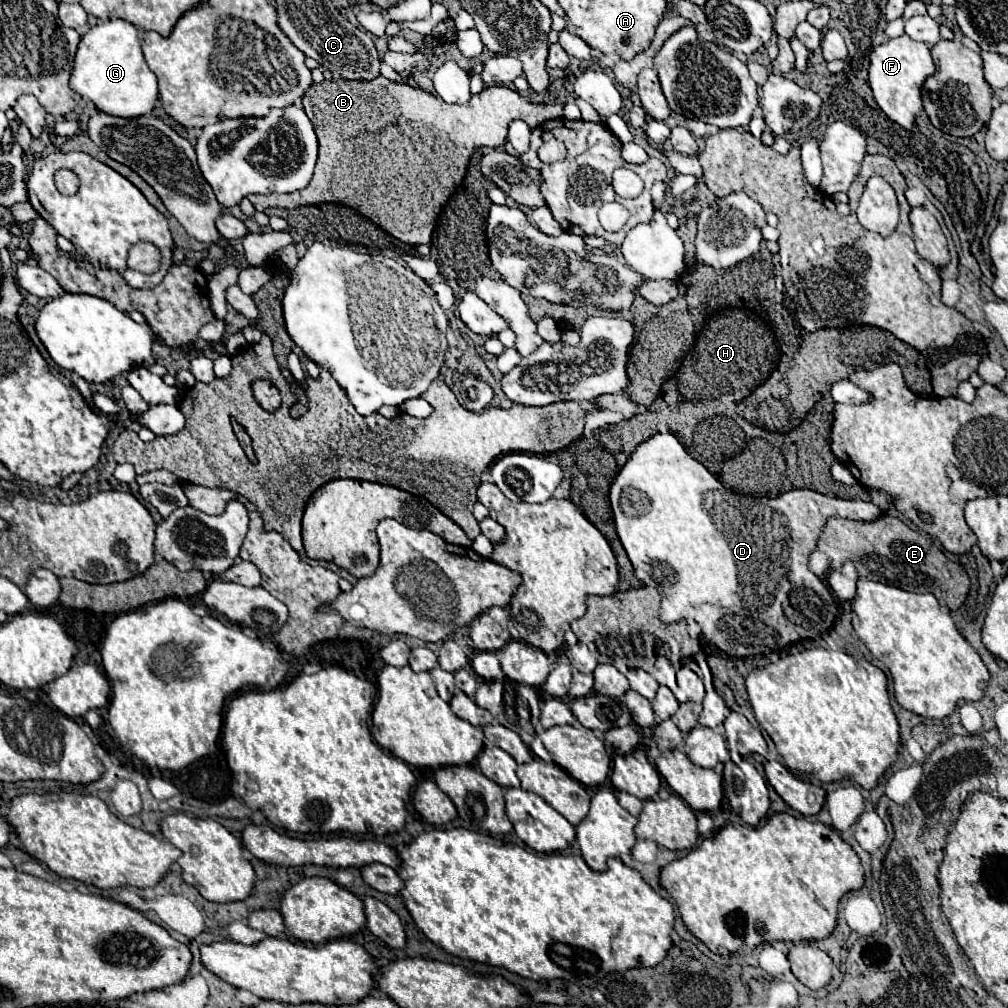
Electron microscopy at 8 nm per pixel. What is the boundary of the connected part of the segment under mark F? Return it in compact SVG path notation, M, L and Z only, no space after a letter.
M906 35L890 39L888 43L882 43L872 49L868 71L870 71L870 85L874 91L874 99L880 105L880 109L900 127L910 131L914 127L916 113L922 111L920 89L926 77L930 77L936 71L930 49L924 43L916 43Z

